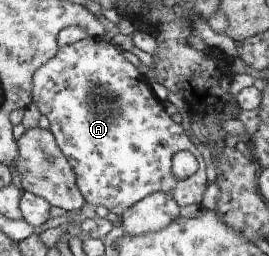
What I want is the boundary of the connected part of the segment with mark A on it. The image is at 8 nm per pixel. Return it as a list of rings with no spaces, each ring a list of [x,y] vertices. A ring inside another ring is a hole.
[[[88,37],[59,47],[55,56],[33,76],[33,102],[49,120],[50,132],[75,172],[77,187],[87,203],[105,206],[110,212],[121,215],[135,202],[160,191],[171,192],[179,207],[201,204],[208,181],[199,148],[182,126],[165,112],[163,102],[155,97],[147,78],[110,40]],[[180,151],[191,152],[198,163],[198,173],[186,180],[175,178],[172,172],[172,160]]]

